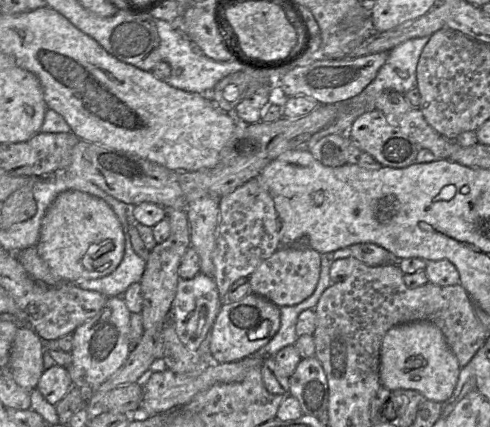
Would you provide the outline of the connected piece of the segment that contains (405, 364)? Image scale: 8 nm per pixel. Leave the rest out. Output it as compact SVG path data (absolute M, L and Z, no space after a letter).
M414 321L391 327L380 348L379 378L383 387L415 390L425 399L443 403L455 389L461 367L439 327L428 321Z

